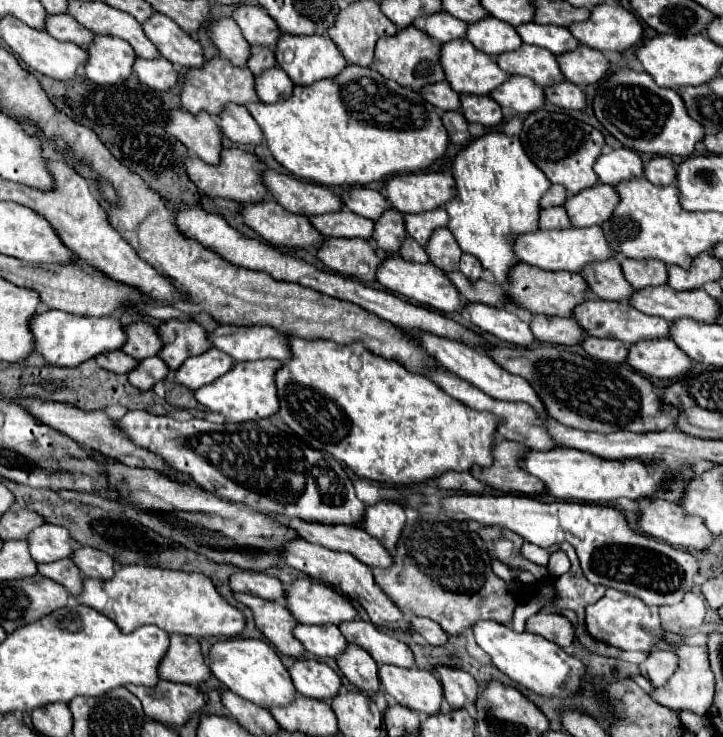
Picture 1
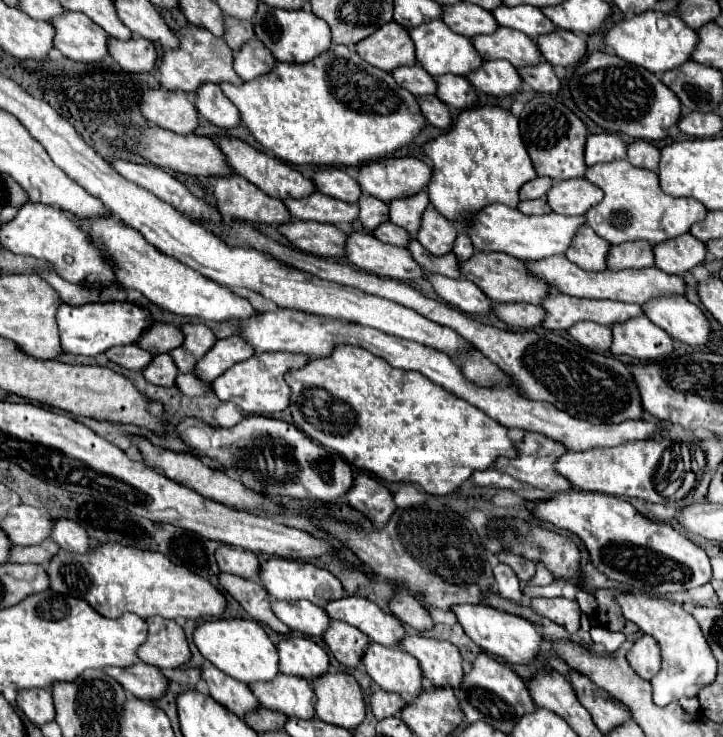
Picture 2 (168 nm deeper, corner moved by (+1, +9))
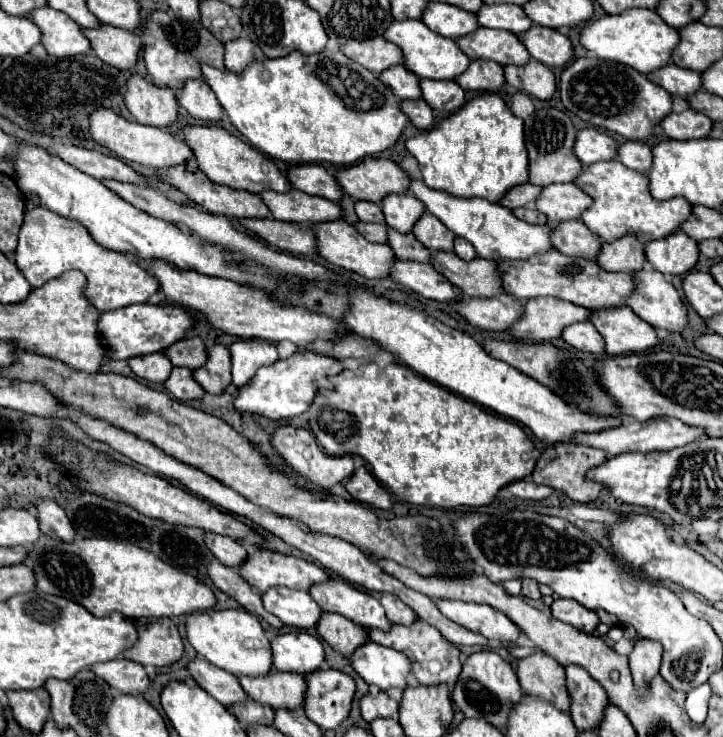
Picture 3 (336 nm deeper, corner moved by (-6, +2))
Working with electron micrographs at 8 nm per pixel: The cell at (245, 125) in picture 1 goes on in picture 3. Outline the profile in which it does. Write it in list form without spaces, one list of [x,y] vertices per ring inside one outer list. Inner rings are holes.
[[[188,80],[188,84],[178,92],[178,102],[196,120],[218,122],[224,118],[224,108],[204,80]]]

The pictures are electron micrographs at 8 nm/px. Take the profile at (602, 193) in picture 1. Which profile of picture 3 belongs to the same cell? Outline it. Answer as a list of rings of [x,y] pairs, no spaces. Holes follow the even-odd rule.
[[[550,184],[542,190],[536,208],[548,216],[550,224],[576,220],[592,206],[592,198],[576,184]]]

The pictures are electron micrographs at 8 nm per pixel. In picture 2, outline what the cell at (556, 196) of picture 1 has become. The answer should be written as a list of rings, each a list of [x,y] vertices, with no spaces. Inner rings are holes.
[[[535,177],[519,189],[519,199],[541,199],[549,191],[551,183],[553,181],[549,177]]]

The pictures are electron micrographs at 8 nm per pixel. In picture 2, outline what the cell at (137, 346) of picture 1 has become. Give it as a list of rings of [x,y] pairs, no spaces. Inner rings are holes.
[[[153,323],[151,329],[147,329],[147,333],[141,335],[141,339],[137,341],[139,347],[147,349],[153,355],[161,355],[161,353],[169,353],[175,347],[183,345],[183,331],[175,325],[165,325],[165,323]]]

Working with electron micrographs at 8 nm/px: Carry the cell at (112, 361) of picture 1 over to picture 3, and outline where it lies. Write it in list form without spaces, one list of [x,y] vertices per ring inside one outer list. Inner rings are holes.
[[[162,352],[130,358],[128,366],[138,378],[144,378],[148,382],[164,382],[172,370],[172,362]]]

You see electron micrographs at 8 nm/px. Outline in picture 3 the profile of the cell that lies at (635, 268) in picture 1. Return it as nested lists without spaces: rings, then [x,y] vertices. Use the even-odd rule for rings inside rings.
[[[624,236],[612,244],[604,242],[596,262],[608,272],[638,272],[646,262],[644,244],[636,236]]]

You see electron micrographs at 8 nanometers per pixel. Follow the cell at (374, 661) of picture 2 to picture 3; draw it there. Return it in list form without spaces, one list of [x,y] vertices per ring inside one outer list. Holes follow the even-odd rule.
[[[372,640],[354,652],[350,662],[366,684],[374,684],[384,692],[390,688],[404,690],[406,676],[412,672],[412,660],[408,656],[392,648],[384,648]]]

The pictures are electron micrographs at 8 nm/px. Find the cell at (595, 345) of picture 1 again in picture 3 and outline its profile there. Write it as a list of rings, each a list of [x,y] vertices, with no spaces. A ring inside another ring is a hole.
[[[580,322],[580,324],[572,324],[562,332],[562,338],[582,350],[582,352],[592,352],[592,354],[604,354],[604,338],[600,336],[600,332],[594,328],[594,324],[590,322]]]

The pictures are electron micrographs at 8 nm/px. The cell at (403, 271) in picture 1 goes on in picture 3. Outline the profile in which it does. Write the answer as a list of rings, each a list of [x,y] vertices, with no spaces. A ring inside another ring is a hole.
[[[334,220],[334,222],[324,222],[316,224],[314,232],[318,236],[318,252],[322,258],[332,262],[334,266],[340,266],[348,272],[356,272],[362,278],[388,278],[390,270],[394,266],[394,252],[388,244],[374,244],[368,242],[352,224],[346,220]]]

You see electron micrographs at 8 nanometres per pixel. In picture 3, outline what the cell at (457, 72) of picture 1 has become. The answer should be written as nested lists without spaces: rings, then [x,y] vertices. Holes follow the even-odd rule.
[[[422,20],[392,22],[392,28],[388,28],[388,32],[384,32],[384,38],[402,48],[406,68],[410,72],[414,72],[418,78],[456,80],[470,66],[470,58],[458,48],[458,44],[454,40],[444,38],[438,32],[432,32]]]

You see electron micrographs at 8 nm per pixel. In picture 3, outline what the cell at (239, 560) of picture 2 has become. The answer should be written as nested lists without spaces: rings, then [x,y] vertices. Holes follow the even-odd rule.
[[[206,534],[206,546],[210,548],[210,552],[228,568],[240,570],[242,564],[248,558],[248,552],[244,546],[240,546],[238,542],[232,542],[226,536],[214,536],[214,534]]]

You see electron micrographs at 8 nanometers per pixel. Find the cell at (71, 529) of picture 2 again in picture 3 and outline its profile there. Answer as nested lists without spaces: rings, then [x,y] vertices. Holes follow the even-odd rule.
[[[38,500],[36,504],[38,510],[38,520],[40,520],[40,530],[44,536],[52,540],[62,540],[62,542],[72,542],[76,532],[64,514],[64,510],[52,502],[52,500]]]

